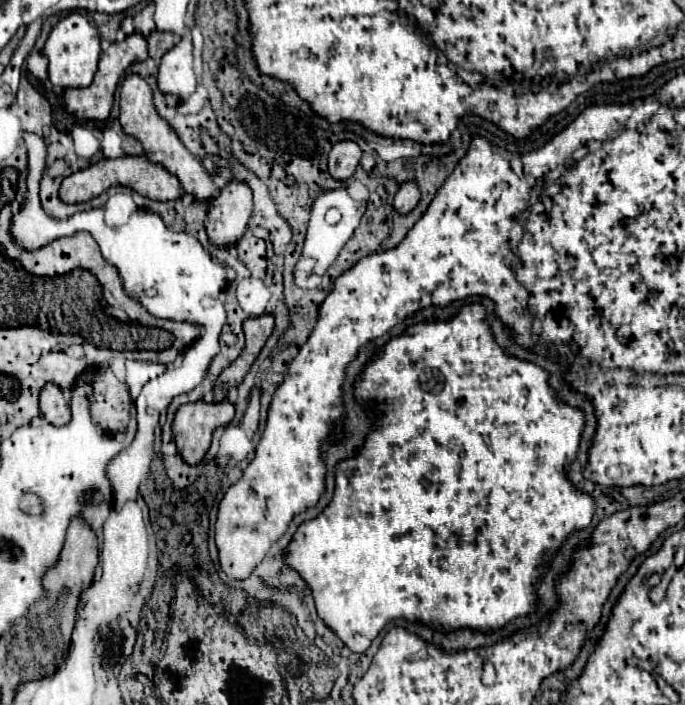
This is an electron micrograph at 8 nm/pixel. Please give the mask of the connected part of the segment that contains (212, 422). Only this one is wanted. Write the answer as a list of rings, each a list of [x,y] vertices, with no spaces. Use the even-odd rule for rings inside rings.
[[[196,401],[182,405],[174,417],[174,441],[178,445],[178,453],[188,461],[188,465],[202,463],[210,441],[212,431],[224,427],[234,417],[234,405],[230,401],[222,403],[206,403]]]

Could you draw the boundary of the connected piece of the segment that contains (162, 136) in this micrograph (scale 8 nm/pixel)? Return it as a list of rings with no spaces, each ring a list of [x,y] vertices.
[[[132,73],[124,79],[122,89],[120,89],[120,123],[124,127],[124,131],[136,139],[140,139],[140,143],[144,145],[144,153],[146,157],[152,157],[152,161],[164,165],[170,173],[174,173],[180,183],[182,189],[186,193],[194,193],[198,197],[198,201],[208,201],[212,197],[216,197],[218,187],[214,185],[212,177],[208,175],[208,171],[204,169],[202,161],[196,159],[186,145],[182,143],[182,139],[178,137],[178,133],[168,125],[166,119],[162,119],[154,107],[154,97],[152,97],[152,89],[146,83],[144,77]]]

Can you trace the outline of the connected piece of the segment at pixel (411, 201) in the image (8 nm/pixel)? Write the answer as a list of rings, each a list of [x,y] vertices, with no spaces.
[[[406,181],[400,185],[396,197],[394,197],[394,209],[404,215],[408,211],[412,211],[420,201],[420,187],[416,181]]]

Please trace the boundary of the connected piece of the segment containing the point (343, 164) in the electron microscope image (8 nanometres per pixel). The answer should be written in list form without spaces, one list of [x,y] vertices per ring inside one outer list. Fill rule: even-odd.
[[[350,139],[338,141],[328,155],[328,171],[336,179],[348,179],[356,171],[360,157],[362,157],[362,149],[356,141]]]

